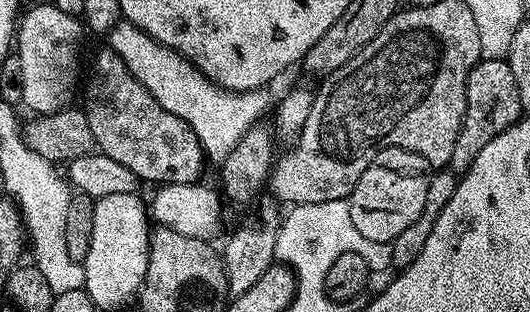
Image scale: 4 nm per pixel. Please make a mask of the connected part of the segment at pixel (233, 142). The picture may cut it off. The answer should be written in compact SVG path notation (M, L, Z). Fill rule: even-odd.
M124 20L109 29L107 35L108 49L119 56L119 60L155 96L157 103L177 116L193 129L202 151L216 160L224 159L233 151L242 137L249 134L258 125L265 113L270 113L275 98L268 89L260 90L224 90L216 86L209 78L203 76L179 52L175 52L147 36L138 26ZM270 105L270 106L269 106Z

